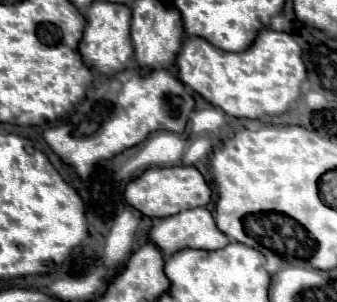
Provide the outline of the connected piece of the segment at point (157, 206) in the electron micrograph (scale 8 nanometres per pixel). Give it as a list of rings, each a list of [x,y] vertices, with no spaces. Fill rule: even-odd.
[[[195,166],[149,168],[137,180],[129,182],[125,190],[127,202],[149,218],[165,218],[187,208],[207,206],[211,200],[211,194],[213,194],[211,186]]]

